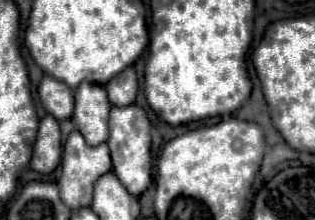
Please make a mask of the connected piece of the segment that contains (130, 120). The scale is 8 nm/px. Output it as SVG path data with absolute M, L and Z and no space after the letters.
M131 104L131 106L113 106L111 118L109 118L109 142L111 160L113 160L113 172L115 176L131 190L131 194L141 196L153 182L153 158L151 158L151 124L143 108Z

